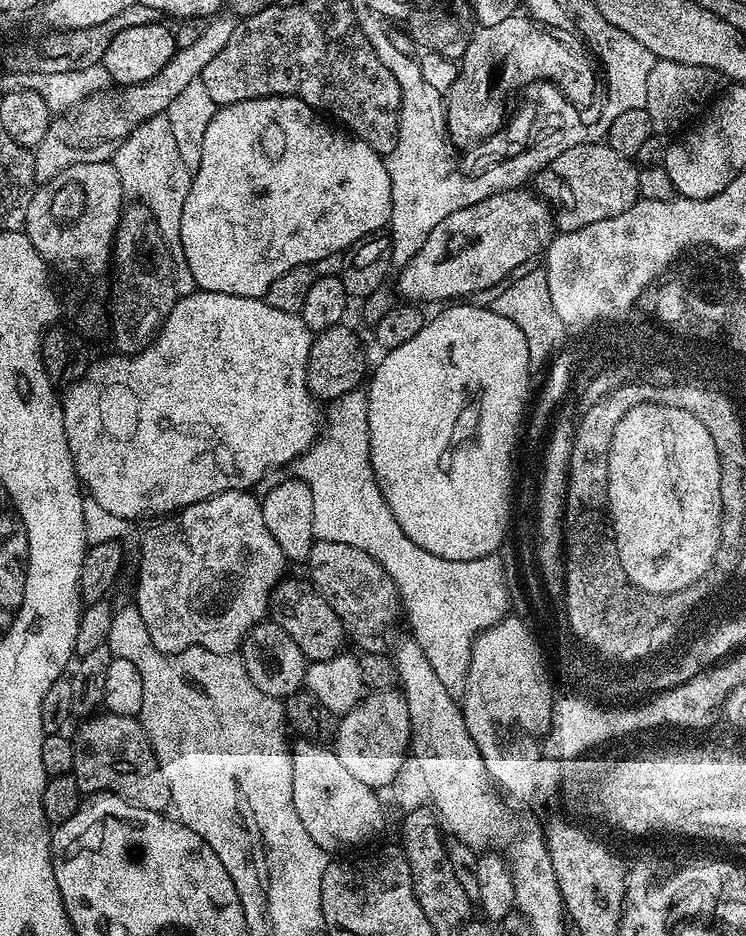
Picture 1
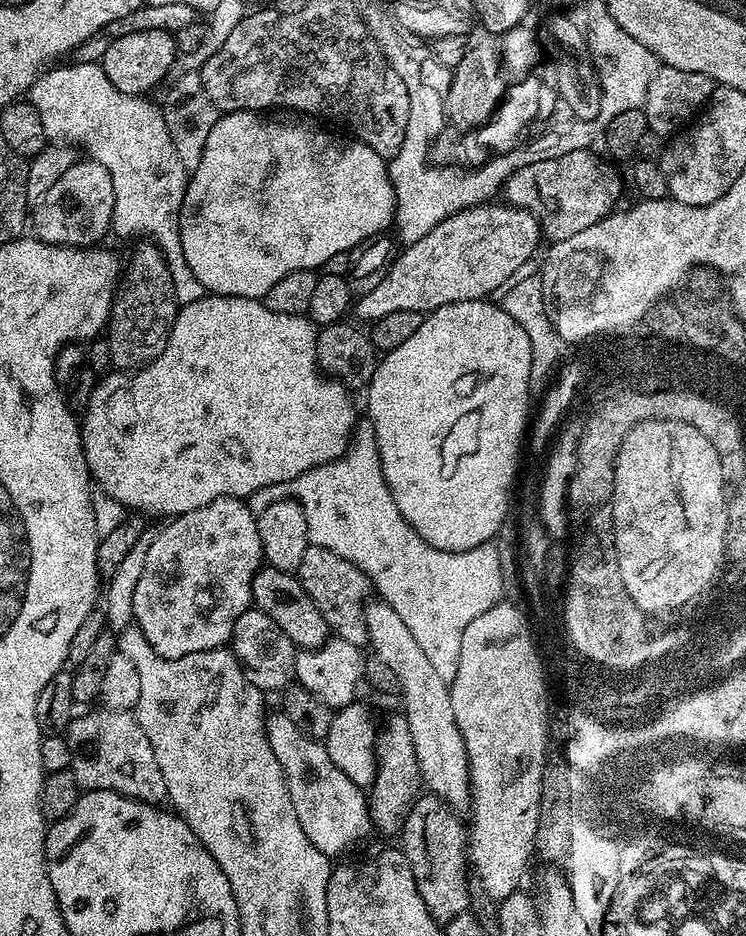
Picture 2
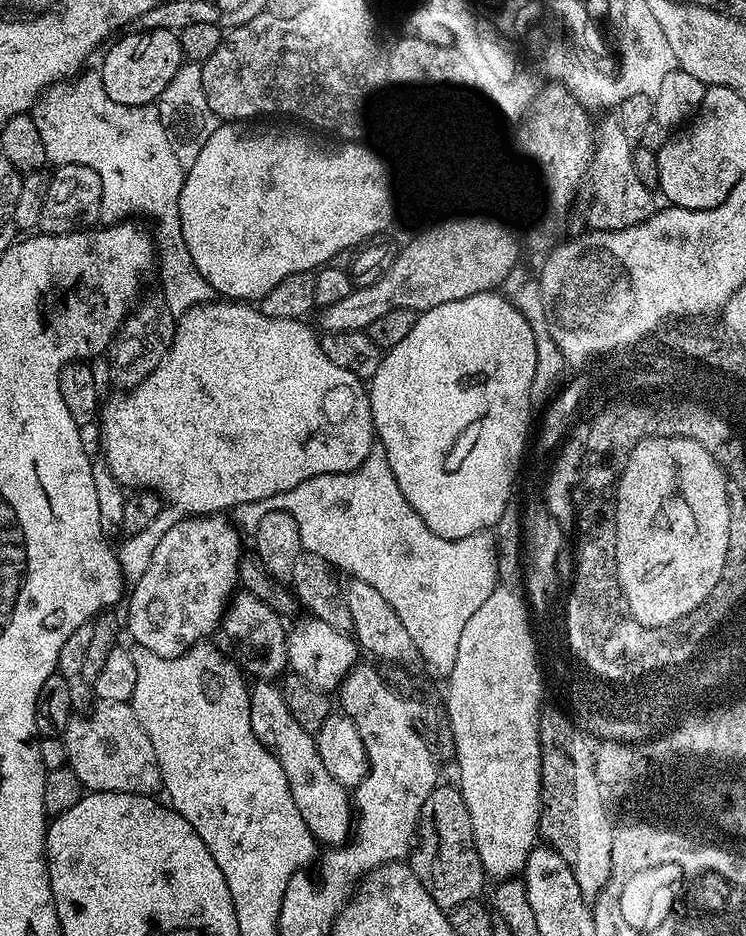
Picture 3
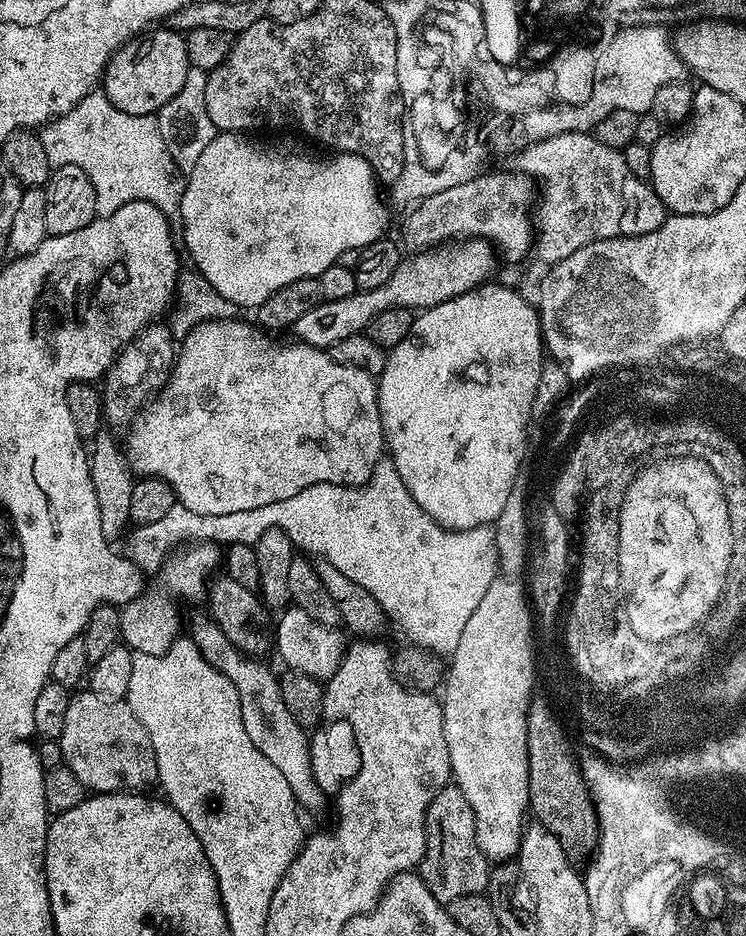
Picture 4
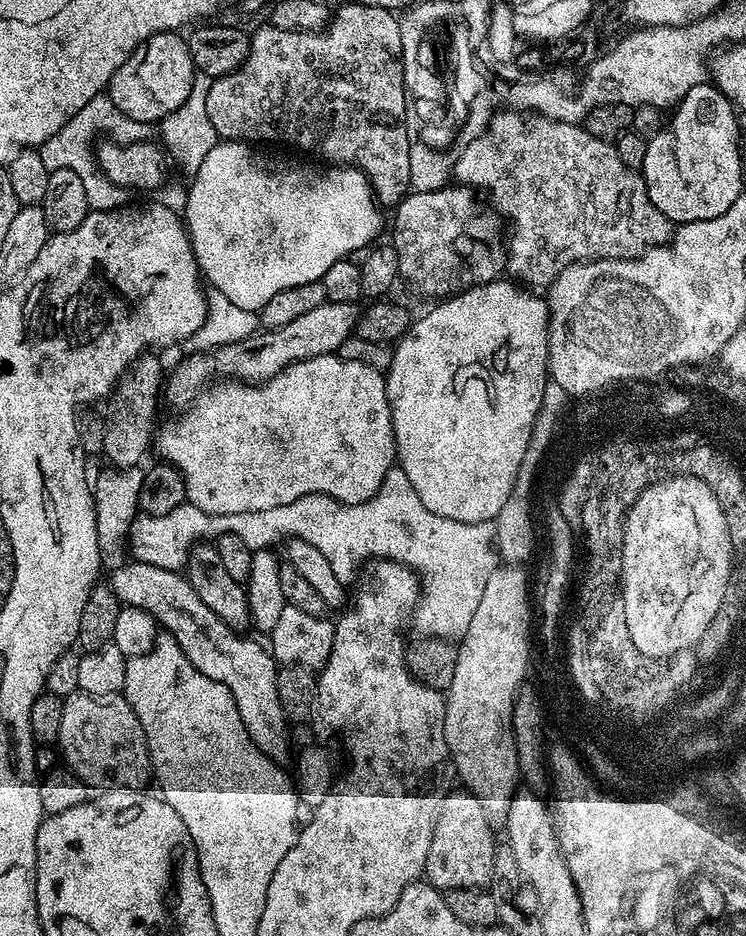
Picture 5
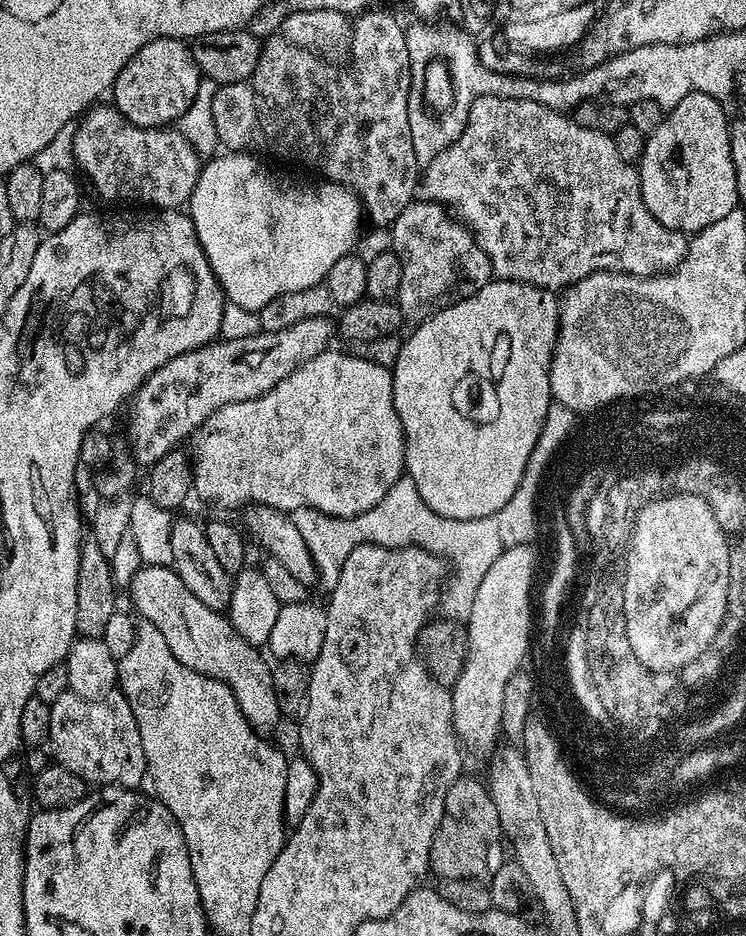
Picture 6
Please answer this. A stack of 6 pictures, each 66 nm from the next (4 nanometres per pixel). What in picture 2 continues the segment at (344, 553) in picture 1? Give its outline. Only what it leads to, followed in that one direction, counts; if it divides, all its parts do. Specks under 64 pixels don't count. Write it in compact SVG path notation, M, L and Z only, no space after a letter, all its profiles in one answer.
M309 546L306 554L302 554L298 579L306 594L310 594L310 598L326 618L329 629L339 639L351 644L365 643L368 627L364 624L364 609L369 599L368 592L370 596L370 581L361 568L330 550Z

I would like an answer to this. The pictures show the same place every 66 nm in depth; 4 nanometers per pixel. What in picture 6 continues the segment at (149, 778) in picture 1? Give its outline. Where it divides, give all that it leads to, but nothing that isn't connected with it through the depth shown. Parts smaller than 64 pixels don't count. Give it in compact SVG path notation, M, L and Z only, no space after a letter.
M119 690L109 692L101 700L78 698L69 691L51 706L47 747L55 763L74 770L90 786L136 790L140 783L145 783L148 763L142 750L142 734L138 734L138 722L134 722L130 702L126 702Z

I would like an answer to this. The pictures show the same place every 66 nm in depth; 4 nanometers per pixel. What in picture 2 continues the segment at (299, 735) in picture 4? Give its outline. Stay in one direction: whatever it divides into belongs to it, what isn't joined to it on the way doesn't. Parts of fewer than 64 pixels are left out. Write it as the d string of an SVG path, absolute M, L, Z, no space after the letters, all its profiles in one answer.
M283 710L269 711L264 729L270 750L274 750L274 758L278 758L278 766L282 766L284 771L290 802L294 802L294 814L298 814L298 822L302 822L306 838L310 838L310 842L314 842L314 846L318 846L318 850L322 850L322 854L329 858L335 858L339 852L366 839L374 825L372 814L368 811L365 789L352 782L331 761L325 745L302 734L302 730L290 722Z

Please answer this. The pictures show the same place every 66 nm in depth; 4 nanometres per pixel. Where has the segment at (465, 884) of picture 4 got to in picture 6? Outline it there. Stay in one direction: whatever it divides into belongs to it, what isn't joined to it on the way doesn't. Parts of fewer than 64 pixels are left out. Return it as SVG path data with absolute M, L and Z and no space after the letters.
M461 774L450 790L446 790L442 822L430 846L428 867L431 875L440 880L470 878L487 881L503 866L505 859L506 848L502 843L498 810L488 793L487 783L483 779L475 780L468 774Z

